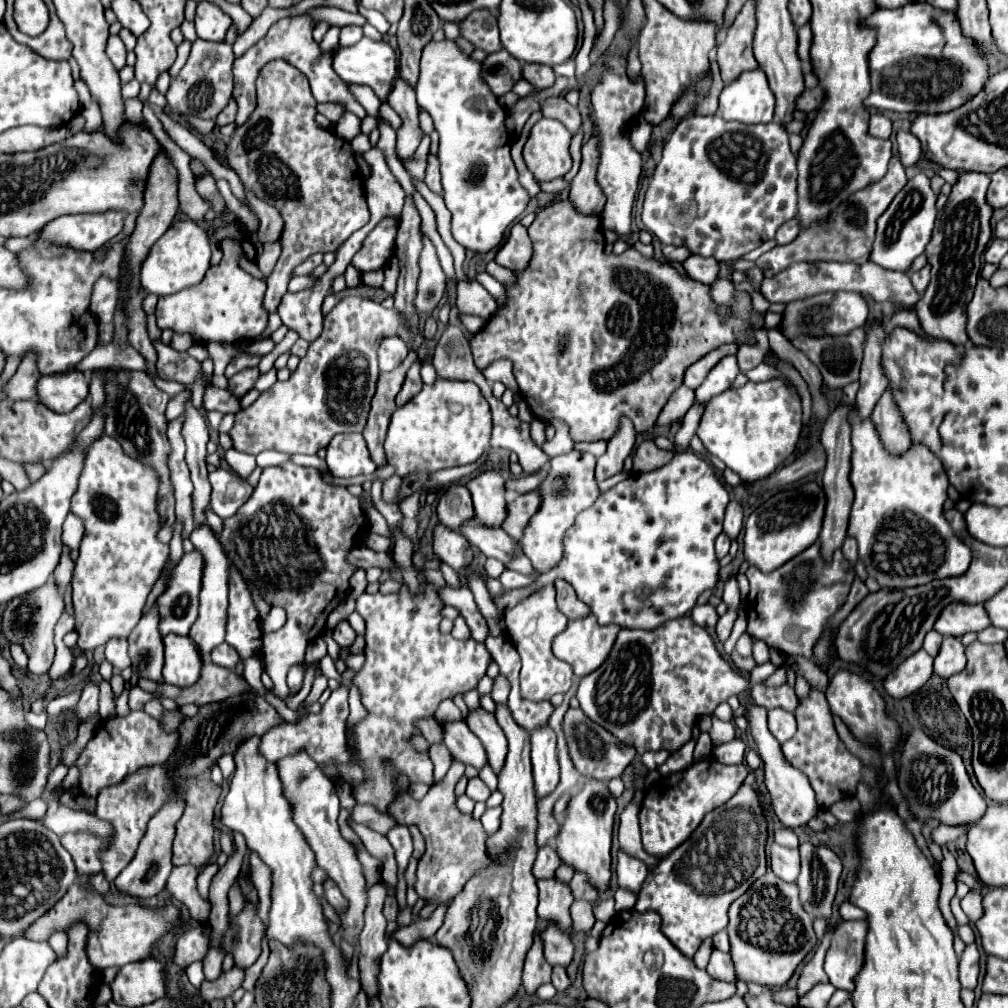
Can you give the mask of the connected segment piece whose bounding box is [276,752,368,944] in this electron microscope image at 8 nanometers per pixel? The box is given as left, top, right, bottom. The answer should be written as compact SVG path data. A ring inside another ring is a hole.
M298 752L292 756L280 758L280 760L276 760L276 766L278 766L278 776L284 784L284 796L288 796L288 802L292 802L294 824L304 834L304 840L308 840L308 846L316 854L318 866L328 872L328 876L340 886L342 894L348 898L348 910L346 910L346 914L340 914L340 918L344 922L342 936L350 944L356 944L358 934L364 928L364 908L366 908L366 898L368 898L366 896L366 880L364 880L362 864L358 862L354 848L342 838L338 822L336 822L338 812L340 812L336 788L334 788L332 780L328 780L324 776L324 772L318 768L318 764L306 752Z

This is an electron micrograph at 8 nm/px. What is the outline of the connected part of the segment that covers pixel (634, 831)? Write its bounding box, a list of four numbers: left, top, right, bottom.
[618,802,658,868]

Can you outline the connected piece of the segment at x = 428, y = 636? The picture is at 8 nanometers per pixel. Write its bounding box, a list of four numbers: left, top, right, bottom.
[348,570,492,814]

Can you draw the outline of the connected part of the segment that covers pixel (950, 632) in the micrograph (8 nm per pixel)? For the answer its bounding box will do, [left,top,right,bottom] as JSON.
[934,604,990,636]

